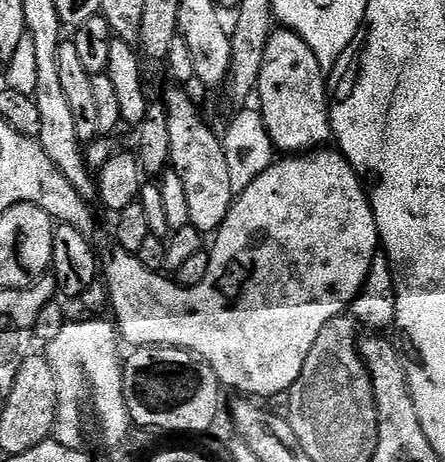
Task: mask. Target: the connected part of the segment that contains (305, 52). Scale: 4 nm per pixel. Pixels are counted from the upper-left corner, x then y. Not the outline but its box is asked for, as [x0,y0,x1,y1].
[257,30,332,153]

